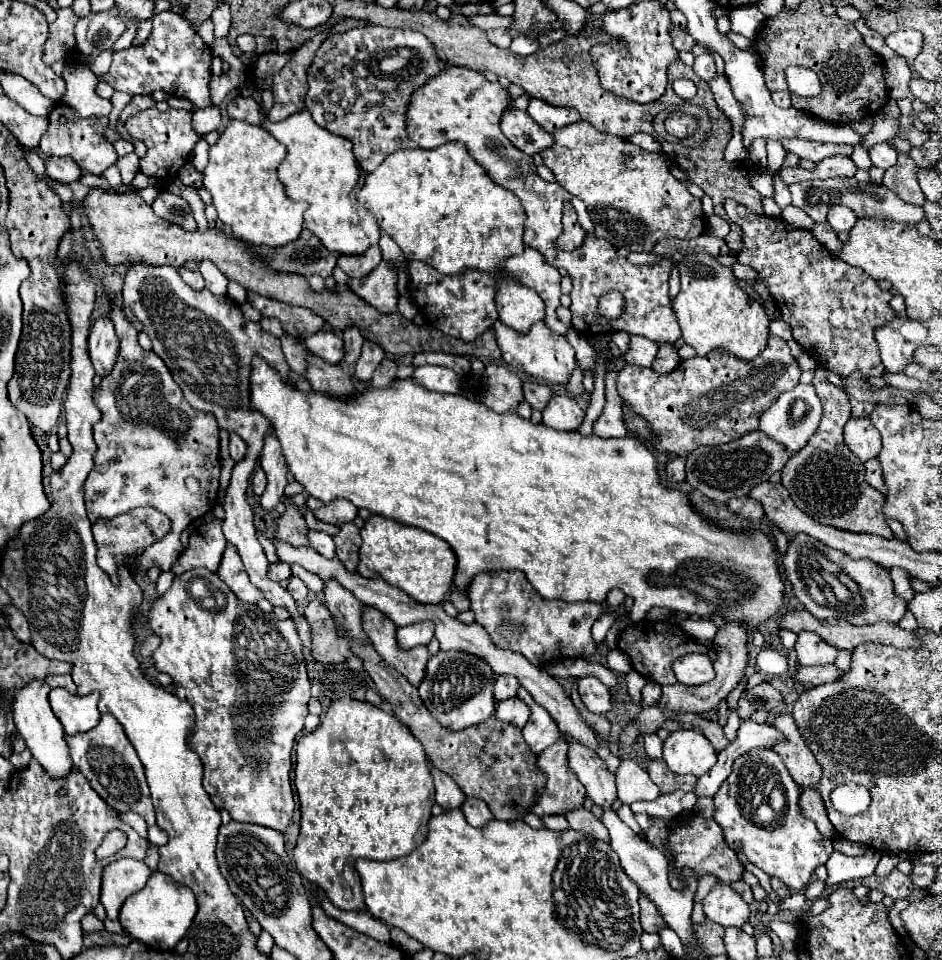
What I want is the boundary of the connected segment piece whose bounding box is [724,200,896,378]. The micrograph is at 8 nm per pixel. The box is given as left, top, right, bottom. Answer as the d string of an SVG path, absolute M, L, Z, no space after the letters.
M724 202L726 214L732 222L736 222L742 228L742 250L736 254L738 262L754 268L758 274L758 280L762 280L780 310L780 318L792 326L794 340L816 358L816 362L826 364L836 374L850 374L856 368L866 376L882 376L882 362L880 352L876 350L876 336L874 330L884 326L884 322L890 322L896 318L896 310L888 304L892 294L878 288L878 282L870 278L862 268L854 268L846 262L842 262L838 256L828 252L810 230L800 230L782 218L770 218L766 214L756 214L748 210L746 206L738 202Z

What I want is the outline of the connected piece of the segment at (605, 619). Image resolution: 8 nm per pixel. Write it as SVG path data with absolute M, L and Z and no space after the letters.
M602 614L602 616L594 622L594 626L592 626L592 638L606 638L606 632L608 632L608 628L612 626L612 622L614 622L614 616Z

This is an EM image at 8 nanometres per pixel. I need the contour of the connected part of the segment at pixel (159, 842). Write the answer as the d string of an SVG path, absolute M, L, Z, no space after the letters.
M154 824L148 828L148 840L156 846L164 846L168 842L168 834L158 824Z

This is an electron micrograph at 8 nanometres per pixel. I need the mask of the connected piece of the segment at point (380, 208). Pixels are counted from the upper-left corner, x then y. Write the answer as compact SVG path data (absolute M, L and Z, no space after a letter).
M448 142L432 150L404 148L388 154L374 172L366 174L364 186L358 190L356 198L372 210L380 228L402 248L406 260L420 260L442 274L454 274L464 268L482 268L498 274L510 254L524 250L524 210L518 198L494 184L460 142Z

